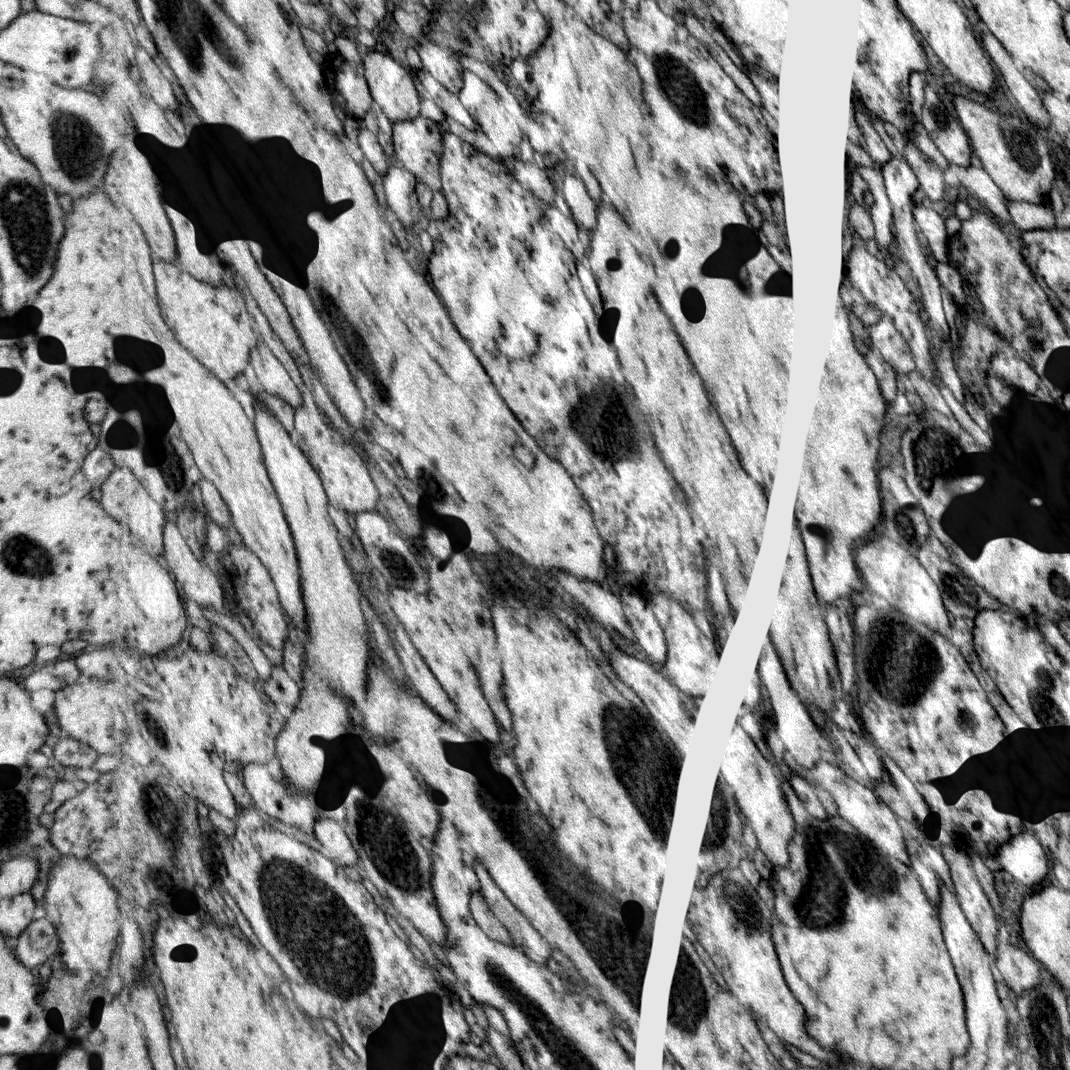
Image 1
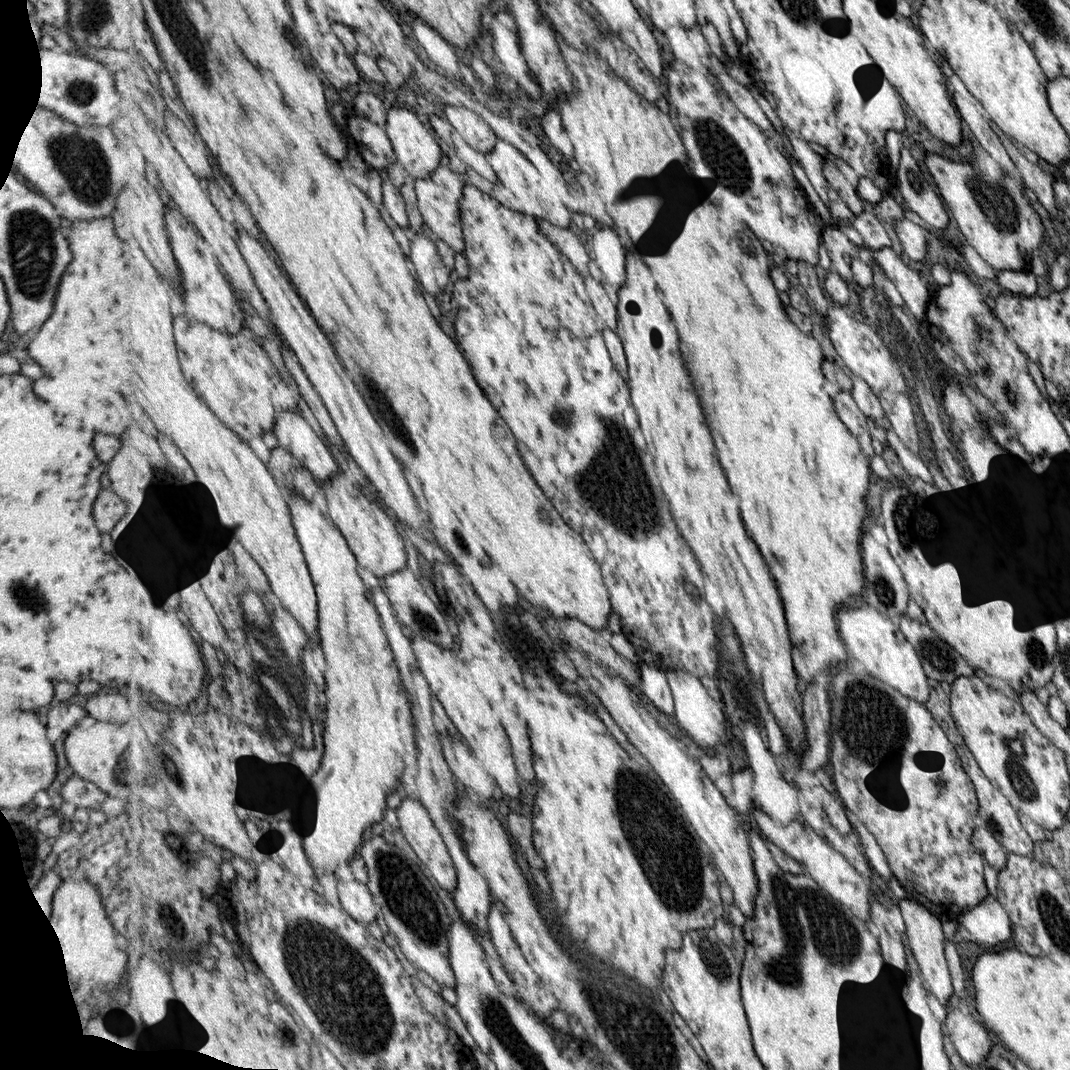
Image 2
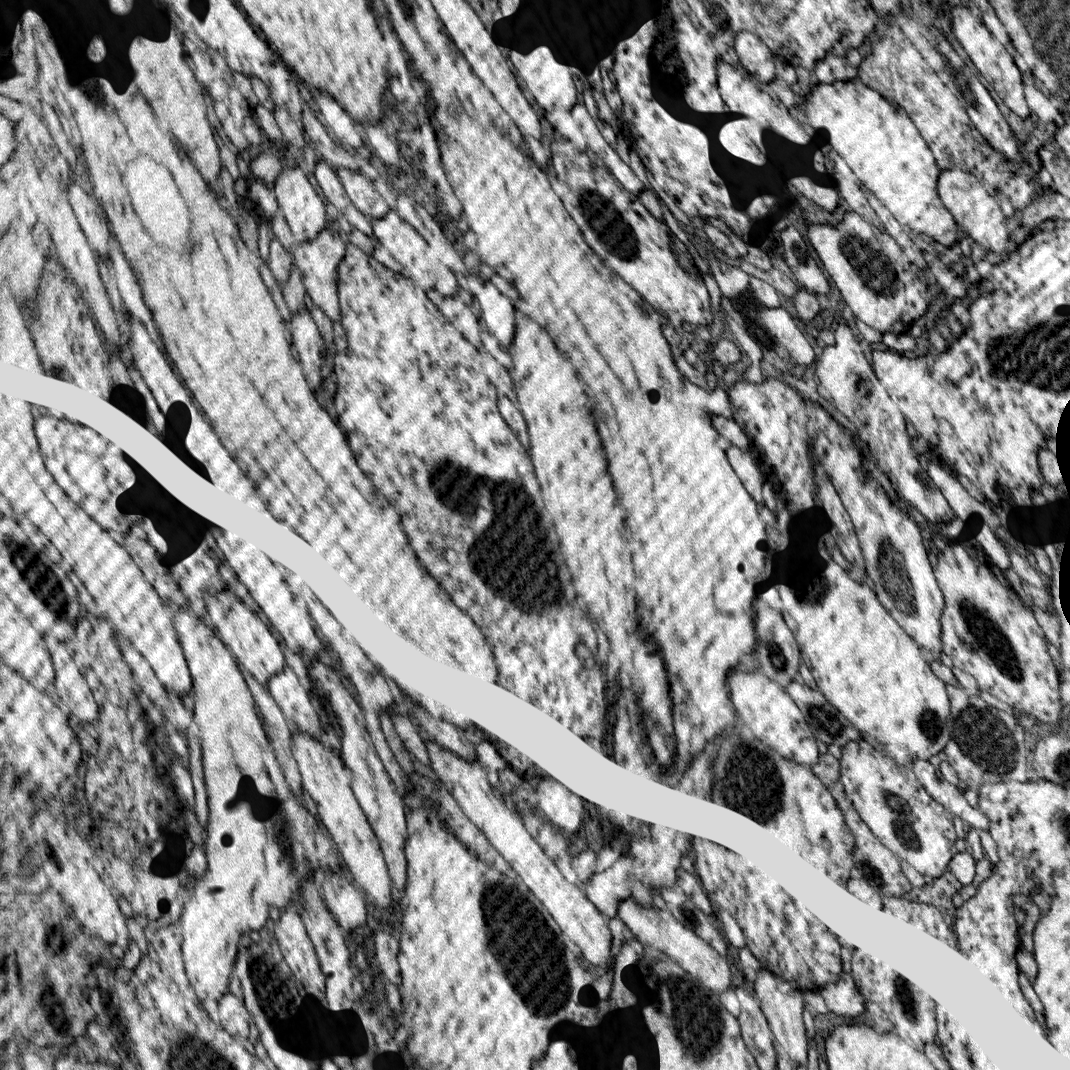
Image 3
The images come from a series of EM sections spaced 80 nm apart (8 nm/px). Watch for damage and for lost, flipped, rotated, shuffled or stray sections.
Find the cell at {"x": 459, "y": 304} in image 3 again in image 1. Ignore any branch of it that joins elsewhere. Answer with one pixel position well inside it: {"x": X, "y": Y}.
{"x": 535, "y": 179}

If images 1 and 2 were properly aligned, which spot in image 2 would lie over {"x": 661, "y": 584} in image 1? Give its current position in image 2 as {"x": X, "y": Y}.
{"x": 666, "y": 641}

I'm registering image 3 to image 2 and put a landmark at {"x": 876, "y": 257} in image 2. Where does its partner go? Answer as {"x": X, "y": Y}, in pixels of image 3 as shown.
{"x": 761, "y": 314}

